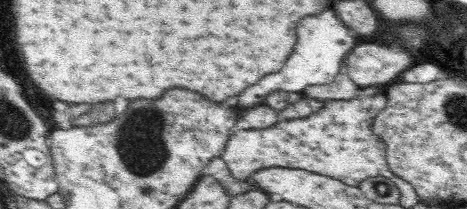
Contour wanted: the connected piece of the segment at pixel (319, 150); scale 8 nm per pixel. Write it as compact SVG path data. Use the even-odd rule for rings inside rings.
M384 95L372 97L358 97L350 101L324 101L324 109L312 113L304 119L294 121L279 121L274 127L268 129L239 129L230 135L226 141L221 158L226 162L232 177L246 180L254 173L272 168L301 169L312 173L331 177L342 183L359 187L360 183L368 177L390 177L388 162L384 161L384 145L372 137L372 117L384 109Z

